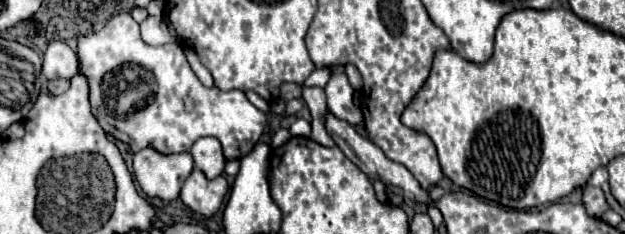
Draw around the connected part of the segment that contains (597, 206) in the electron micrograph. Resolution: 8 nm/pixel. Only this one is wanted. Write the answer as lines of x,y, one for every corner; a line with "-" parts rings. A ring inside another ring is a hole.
585,184
581,190
583,190
583,206
585,206
585,210
589,210
589,214
593,214
593,218
601,218
609,210
609,204
605,200
603,190
595,188
591,184

